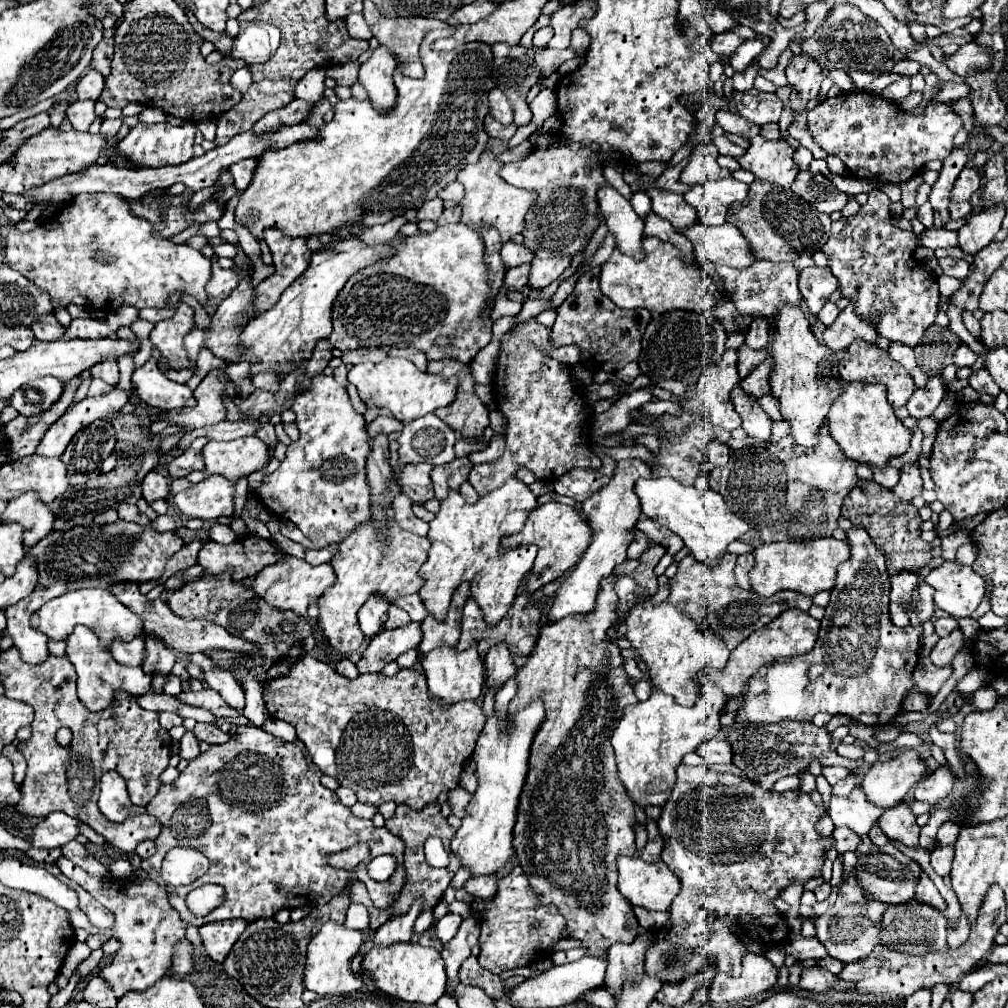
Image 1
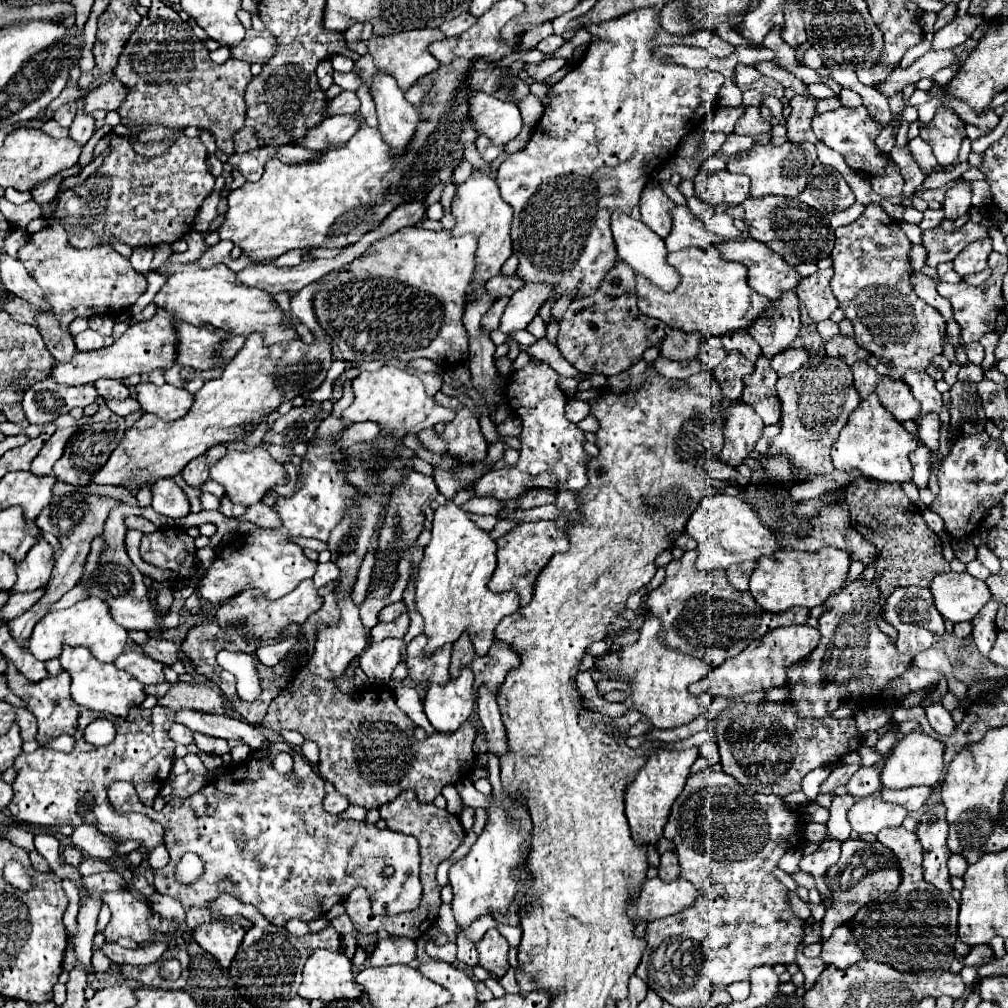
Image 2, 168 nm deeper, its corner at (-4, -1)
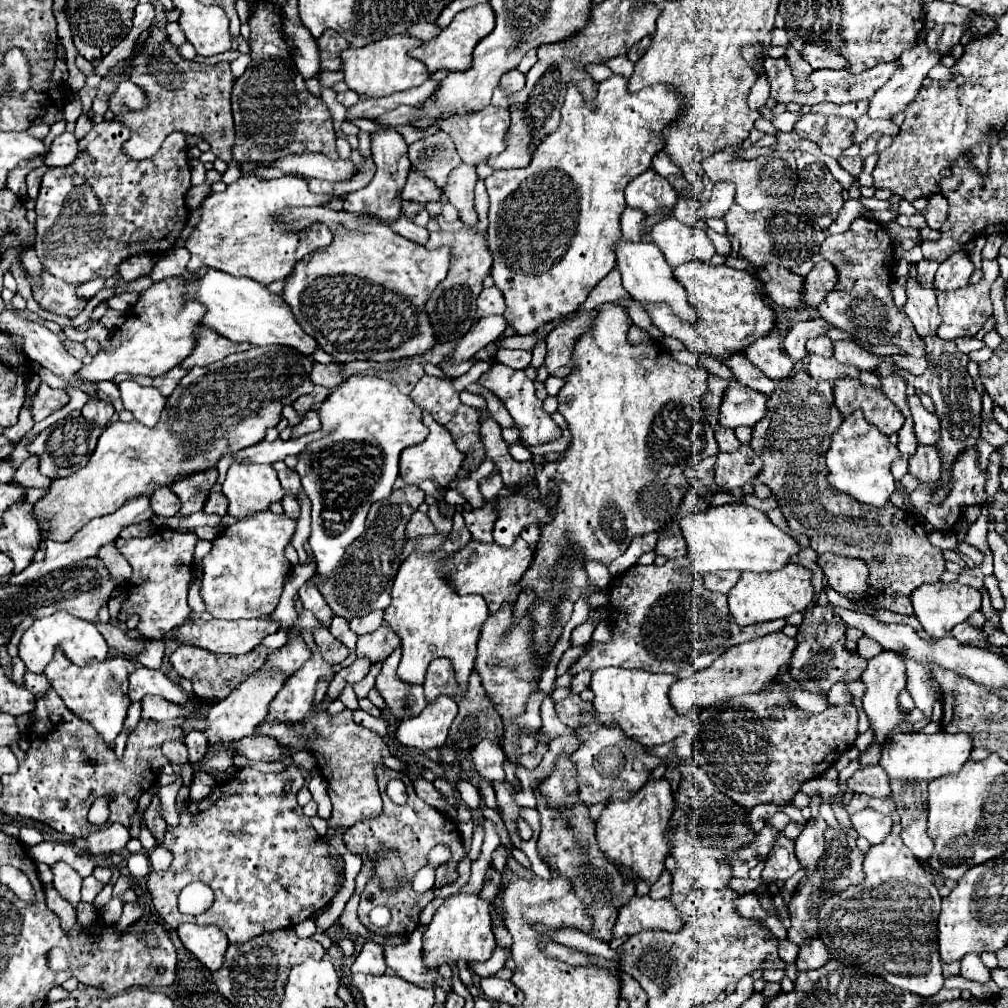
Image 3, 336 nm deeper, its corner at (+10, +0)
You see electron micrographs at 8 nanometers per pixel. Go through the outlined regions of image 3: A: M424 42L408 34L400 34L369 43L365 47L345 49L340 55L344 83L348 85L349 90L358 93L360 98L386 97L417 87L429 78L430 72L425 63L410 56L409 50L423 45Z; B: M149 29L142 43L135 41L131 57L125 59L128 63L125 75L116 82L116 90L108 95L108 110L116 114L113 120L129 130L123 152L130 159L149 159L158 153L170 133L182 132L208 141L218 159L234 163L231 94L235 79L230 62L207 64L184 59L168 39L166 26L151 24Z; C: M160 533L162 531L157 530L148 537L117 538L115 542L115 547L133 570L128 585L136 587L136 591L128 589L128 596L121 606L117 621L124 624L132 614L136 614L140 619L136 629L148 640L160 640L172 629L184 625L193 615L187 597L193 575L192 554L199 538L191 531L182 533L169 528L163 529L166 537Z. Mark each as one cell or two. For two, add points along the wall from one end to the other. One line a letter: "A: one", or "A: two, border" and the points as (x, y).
A: one
B: two, border (124, 77), (130, 80), (143, 93), (145, 101), (138, 108), (119, 110), (115, 113)
C: one

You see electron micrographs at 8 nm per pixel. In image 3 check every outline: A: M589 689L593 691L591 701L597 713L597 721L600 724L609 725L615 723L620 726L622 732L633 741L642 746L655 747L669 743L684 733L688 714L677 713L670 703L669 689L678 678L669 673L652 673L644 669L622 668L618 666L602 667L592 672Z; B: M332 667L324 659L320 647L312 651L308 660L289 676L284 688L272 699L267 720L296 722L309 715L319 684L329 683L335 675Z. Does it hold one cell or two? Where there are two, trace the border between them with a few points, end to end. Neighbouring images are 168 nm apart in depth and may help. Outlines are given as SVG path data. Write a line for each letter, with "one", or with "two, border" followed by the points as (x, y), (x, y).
A: one
B: one

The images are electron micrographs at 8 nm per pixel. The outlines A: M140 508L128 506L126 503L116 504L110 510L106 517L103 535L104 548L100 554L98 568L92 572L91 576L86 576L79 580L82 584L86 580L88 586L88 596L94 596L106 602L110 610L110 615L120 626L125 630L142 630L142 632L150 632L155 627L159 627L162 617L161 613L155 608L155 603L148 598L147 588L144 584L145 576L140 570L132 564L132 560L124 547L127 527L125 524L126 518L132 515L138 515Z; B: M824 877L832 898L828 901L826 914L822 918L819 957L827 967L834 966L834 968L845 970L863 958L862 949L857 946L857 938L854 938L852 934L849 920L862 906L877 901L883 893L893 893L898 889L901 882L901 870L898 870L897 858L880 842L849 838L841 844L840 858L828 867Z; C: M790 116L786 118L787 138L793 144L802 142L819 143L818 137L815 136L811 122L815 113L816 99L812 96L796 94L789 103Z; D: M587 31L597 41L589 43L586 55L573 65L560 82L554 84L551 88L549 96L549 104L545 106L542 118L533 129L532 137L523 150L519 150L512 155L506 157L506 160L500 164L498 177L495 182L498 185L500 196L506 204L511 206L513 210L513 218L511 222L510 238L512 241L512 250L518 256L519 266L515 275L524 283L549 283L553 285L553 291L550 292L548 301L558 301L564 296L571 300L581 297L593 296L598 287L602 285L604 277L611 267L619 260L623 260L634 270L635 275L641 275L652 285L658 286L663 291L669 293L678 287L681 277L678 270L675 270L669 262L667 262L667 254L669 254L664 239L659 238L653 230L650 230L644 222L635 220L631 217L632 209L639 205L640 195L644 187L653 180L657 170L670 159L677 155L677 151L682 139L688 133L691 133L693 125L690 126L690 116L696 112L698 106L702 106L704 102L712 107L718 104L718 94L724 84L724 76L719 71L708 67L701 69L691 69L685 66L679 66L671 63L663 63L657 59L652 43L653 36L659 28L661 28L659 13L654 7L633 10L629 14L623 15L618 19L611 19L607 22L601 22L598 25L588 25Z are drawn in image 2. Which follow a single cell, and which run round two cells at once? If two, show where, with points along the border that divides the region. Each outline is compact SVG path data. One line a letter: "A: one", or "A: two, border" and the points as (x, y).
A: one
B: two, border (848, 923), (838, 926), (821, 943)
C: one
D: two, border (629, 215), (616, 210), (610, 216), (610, 231), (614, 242), (614, 249), (619, 259)

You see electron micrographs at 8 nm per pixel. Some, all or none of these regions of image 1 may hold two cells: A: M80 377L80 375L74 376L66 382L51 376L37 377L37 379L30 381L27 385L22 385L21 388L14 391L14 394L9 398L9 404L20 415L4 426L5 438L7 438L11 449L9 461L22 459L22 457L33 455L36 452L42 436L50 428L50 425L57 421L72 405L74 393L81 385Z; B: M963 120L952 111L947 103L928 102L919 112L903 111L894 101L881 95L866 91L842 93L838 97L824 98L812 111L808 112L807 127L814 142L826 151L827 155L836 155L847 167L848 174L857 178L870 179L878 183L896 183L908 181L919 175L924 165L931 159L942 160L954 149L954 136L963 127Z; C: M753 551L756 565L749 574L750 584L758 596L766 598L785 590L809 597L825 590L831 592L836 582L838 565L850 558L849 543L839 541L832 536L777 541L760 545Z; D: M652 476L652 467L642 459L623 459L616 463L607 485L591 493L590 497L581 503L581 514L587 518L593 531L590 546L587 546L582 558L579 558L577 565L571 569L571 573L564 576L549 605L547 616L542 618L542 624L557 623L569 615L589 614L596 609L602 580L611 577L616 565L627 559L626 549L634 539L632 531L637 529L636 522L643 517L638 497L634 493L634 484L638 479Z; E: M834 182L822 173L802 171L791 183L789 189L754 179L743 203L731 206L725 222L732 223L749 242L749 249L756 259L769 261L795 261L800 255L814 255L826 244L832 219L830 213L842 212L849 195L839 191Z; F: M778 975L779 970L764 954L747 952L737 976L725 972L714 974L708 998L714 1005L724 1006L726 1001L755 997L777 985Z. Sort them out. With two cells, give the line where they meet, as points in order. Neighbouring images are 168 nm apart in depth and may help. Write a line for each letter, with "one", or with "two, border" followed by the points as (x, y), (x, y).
A: two, border (64, 382), (60, 395), (46, 410), (33, 415), (20, 415)
B: one
C: one
D: one
E: two, border (789, 188), (816, 209), (829, 214)
F: one

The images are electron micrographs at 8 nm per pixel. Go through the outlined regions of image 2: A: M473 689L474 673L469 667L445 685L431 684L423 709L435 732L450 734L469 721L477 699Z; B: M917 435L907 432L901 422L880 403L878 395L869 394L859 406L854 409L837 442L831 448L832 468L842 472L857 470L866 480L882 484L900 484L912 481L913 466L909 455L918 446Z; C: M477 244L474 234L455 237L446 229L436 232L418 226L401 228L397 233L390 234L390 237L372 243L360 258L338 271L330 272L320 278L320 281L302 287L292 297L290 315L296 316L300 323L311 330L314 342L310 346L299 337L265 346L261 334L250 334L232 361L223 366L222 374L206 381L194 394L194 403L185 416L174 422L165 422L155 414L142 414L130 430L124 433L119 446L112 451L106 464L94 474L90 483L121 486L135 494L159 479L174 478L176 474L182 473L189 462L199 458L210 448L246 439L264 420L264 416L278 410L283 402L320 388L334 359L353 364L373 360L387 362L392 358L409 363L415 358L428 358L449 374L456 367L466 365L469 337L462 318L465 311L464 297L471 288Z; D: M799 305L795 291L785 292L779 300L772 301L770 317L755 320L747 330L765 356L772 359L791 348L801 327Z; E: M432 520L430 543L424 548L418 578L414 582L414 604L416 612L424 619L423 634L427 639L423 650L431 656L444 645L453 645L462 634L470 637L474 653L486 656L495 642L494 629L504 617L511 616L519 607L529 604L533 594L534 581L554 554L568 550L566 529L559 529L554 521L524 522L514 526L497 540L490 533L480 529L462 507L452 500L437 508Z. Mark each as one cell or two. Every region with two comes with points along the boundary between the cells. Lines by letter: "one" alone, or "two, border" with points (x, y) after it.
A: one
B: one
C: two, border (319, 281), (320, 289), (312, 298), (313, 311), (317, 323), (329, 339), (333, 359)
D: one
E: two, border (495, 540), (496, 563), (486, 587), (495, 592), (512, 589), (519, 597), (519, 606)

